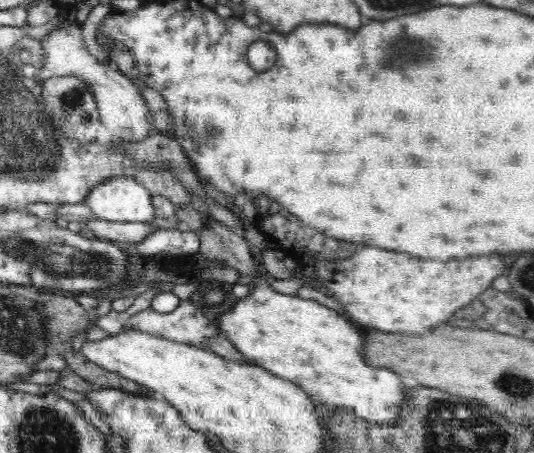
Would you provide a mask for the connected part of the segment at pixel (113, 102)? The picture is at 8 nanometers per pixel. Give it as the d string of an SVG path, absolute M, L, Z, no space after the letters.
M69 27L62 31L51 31L44 39L39 39L43 53L36 76L42 81L53 76L81 76L87 80L89 88L93 91L93 98L97 104L101 123L111 131L111 135L121 136L121 139L141 141L149 138L153 133L151 129L151 111L139 89L133 82L118 69L100 65L95 56L82 45L83 37L80 27Z

